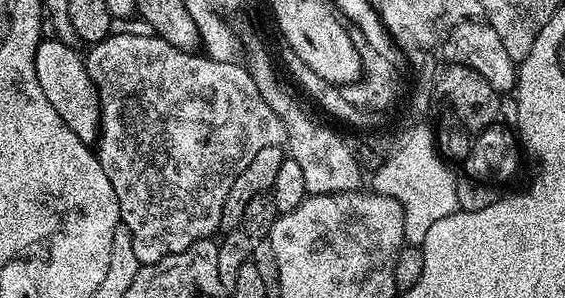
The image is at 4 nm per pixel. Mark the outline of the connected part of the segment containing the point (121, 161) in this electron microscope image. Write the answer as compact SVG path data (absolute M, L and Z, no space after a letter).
M119 32L105 37L101 42L90 45L86 49L85 59L89 78L95 83L95 89L99 91L99 138L97 141L97 155L101 162L101 170L105 170L110 185L113 186L113 194L117 196L119 207L119 219L122 227L129 230L133 238L133 254L137 254L137 262L144 264L156 264L161 258L172 256L191 248L198 240L214 237L220 231L219 223L225 206L225 198L229 198L229 190L233 190L233 182L237 182L237 174L249 166L260 150L265 146L280 146L284 143L285 133L281 118L261 98L261 90L253 82L250 71L242 68L239 62L217 62L211 60L205 54L196 54L191 50L184 50L165 42L154 34L142 36L139 32Z

